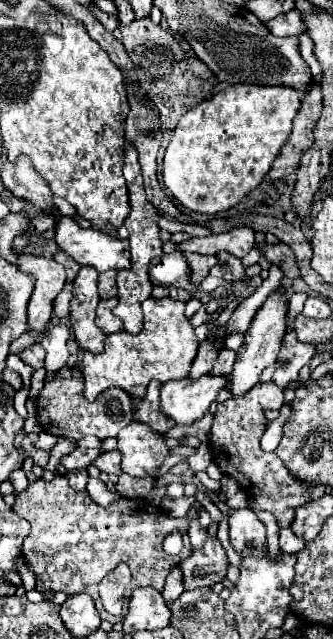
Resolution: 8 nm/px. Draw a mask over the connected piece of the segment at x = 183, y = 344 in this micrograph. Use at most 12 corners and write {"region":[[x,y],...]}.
{"region":[[179,299],[143,301],[137,335],[83,353],[85,397],[143,397],[189,375],[197,335]]}

